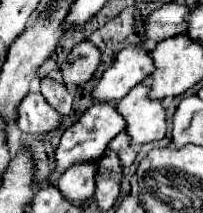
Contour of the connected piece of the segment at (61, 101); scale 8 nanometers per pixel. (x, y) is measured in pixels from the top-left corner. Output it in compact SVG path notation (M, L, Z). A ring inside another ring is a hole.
M41 78L41 94L47 100L49 106L53 106L59 114L69 114L71 112L71 102L73 96L65 88L63 82L53 80L53 78Z

